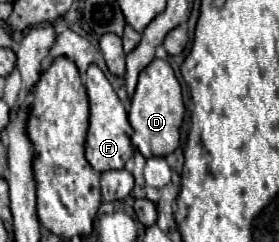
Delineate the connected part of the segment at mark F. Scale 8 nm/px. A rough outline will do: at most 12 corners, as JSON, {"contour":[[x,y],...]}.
{"contour":[[91,64],[85,156],[97,172],[125,168],[131,124],[105,74]]}

